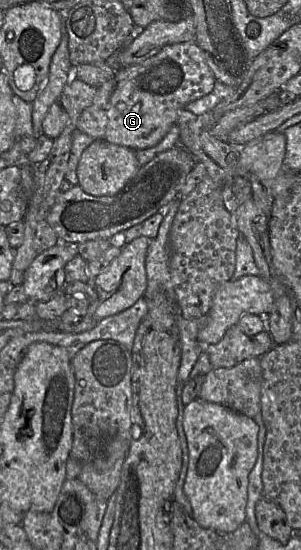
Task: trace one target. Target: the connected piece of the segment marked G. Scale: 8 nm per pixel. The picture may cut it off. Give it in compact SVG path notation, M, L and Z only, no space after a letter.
M195 40L166 45L139 64L120 67L113 79L97 89L93 103L82 112L77 129L94 140L133 150L153 147L175 125L178 111L209 94L215 82L205 55Z

